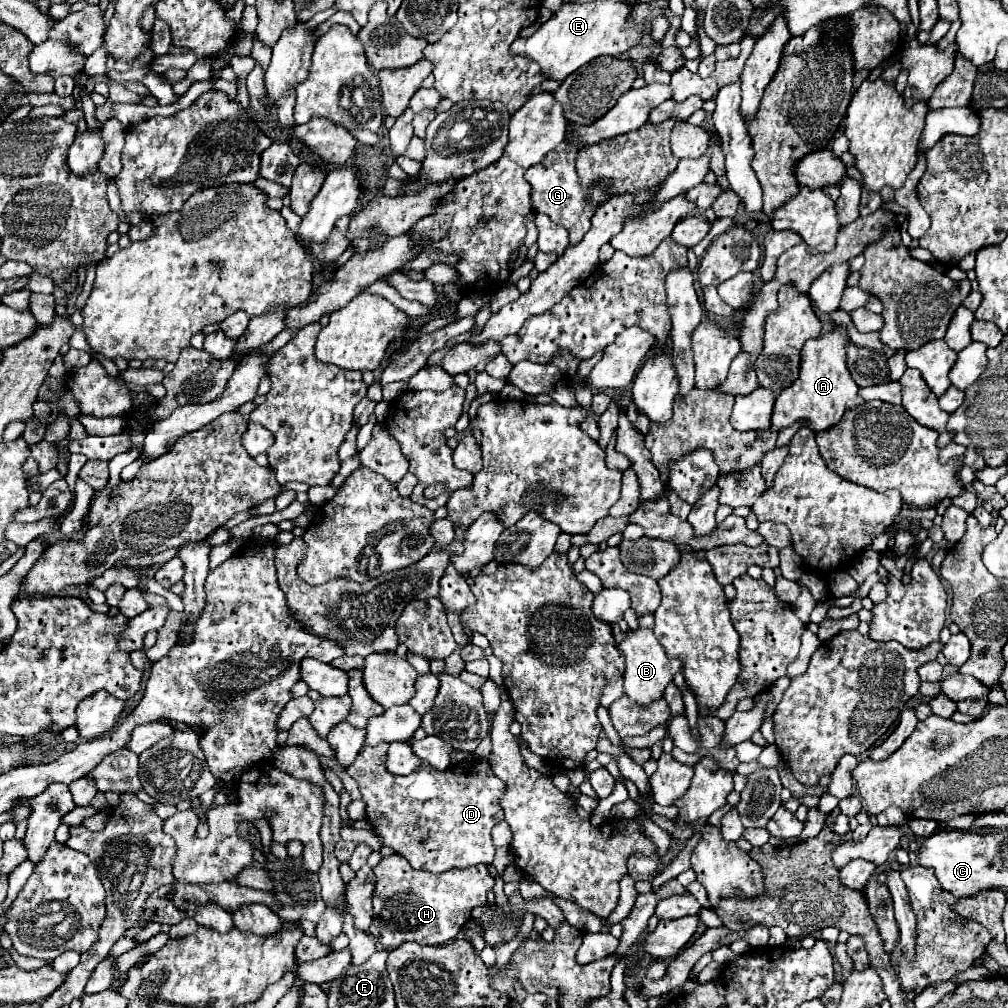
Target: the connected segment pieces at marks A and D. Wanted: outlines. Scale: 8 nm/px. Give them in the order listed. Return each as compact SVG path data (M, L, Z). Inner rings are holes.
M834 326L832 332L804 344L798 380L782 390L776 398L770 426L772 432L780 432L796 422L804 422L804 426L810 426L810 430L814 432L826 432L826 428L838 424L846 410L864 404L864 400L858 396L858 386L846 368L846 344L848 336L846 330L840 326Z
M388 744L368 746L364 748L354 764L346 768L346 772L358 782L362 800L366 802L366 820L372 822L378 830L378 834L384 838L384 844L390 846L394 852L404 856L412 868L426 870L426 872L446 872L448 868L470 868L476 864L492 864L494 858L494 844L490 838L490 830L504 820L504 812L500 808L500 796L504 794L504 784L494 772L490 770L490 764L486 760L466 760L462 764L452 766L446 772L438 772L430 768L428 764L414 770L408 778L394 776L386 770L386 752Z

